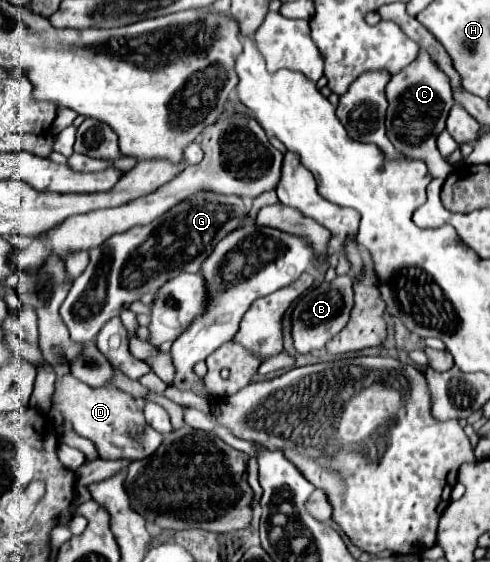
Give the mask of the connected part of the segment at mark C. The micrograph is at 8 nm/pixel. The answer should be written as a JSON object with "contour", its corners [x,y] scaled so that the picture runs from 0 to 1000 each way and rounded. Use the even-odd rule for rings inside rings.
{"contour":[[[855,89],[855,100],[839,117],[822,121],[814,132],[798,135],[790,149],[790,246],[802,253],[802,260],[822,270],[839,285],[863,285],[876,295],[876,306],[884,317],[908,317],[924,295],[904,285],[892,263],[892,242],[908,228],[912,203],[924,189],[924,167],[912,132],[880,110],[880,100],[871,89]]]}

